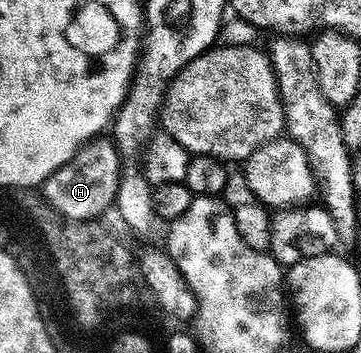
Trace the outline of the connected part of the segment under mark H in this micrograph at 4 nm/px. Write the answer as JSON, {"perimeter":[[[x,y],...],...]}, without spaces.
{"perimeter":[[[95,139],[74,155],[71,160],[55,170],[45,182],[41,191],[44,201],[50,208],[56,210],[62,217],[79,219],[80,221],[94,220],[106,209],[112,208],[118,193],[118,181],[121,178],[121,161],[114,143],[107,139]]]}

